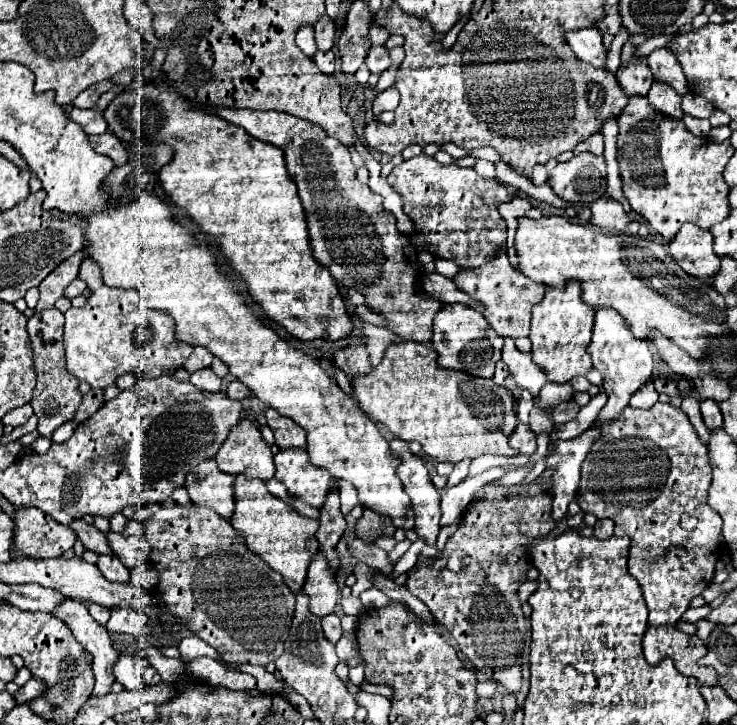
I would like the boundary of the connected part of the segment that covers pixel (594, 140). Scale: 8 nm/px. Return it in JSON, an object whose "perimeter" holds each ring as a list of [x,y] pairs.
{"perimeter":[[[595,132],[593,136],[589,136],[581,144],[577,144],[575,150],[573,150],[573,154],[585,152],[585,150],[591,152],[591,154],[595,154],[595,156],[601,156],[601,152],[603,152],[603,136],[601,136],[601,132]]]}

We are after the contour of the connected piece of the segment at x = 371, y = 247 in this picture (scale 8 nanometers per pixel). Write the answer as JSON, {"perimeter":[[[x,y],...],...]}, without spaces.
{"perimeter":[[[219,108],[217,116],[285,152],[287,172],[297,182],[305,208],[313,258],[327,266],[341,286],[361,292],[367,308],[385,318],[387,330],[403,340],[429,342],[433,316],[441,310],[441,302],[421,290],[421,266],[411,238],[397,230],[397,220],[383,208],[383,198],[355,178],[355,164],[347,146],[321,132],[315,124],[285,112]]]}

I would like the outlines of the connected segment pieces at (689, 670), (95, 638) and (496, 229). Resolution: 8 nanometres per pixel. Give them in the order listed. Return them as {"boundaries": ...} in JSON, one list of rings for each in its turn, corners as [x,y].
{"boundaries":[[[[649,626],[647,632],[645,632],[645,636],[643,636],[643,656],[645,656],[645,660],[647,660],[649,664],[657,664],[657,662],[663,660],[665,656],[669,656],[669,658],[673,658],[673,662],[675,662],[675,666],[677,666],[677,670],[679,670],[681,674],[685,674],[685,676],[695,676],[699,682],[703,682],[703,678],[705,678],[705,672],[703,672],[705,668],[697,666],[697,660],[699,660],[701,656],[705,656],[705,652],[707,652],[707,646],[703,644],[703,640],[699,640],[697,636],[683,634],[683,632],[677,630],[675,626],[657,626],[657,628]]],[[[65,598],[57,610],[51,610],[51,614],[65,622],[75,640],[93,656],[93,672],[97,680],[93,694],[107,694],[115,682],[115,678],[109,674],[109,666],[117,660],[117,652],[109,640],[107,628],[89,616],[85,604],[69,598]]],[[[419,154],[393,168],[393,172],[389,174],[389,186],[401,194],[403,212],[413,220],[417,232],[423,236],[425,248],[429,248],[429,252],[441,258],[452,260],[463,268],[475,268],[485,264],[489,256],[493,256],[495,248],[505,242],[507,230],[505,230],[503,218],[497,212],[497,206],[501,202],[509,202],[513,194],[509,194],[501,182],[481,178],[473,168],[459,168],[455,164],[445,166],[445,164],[439,164],[435,158]]]]}

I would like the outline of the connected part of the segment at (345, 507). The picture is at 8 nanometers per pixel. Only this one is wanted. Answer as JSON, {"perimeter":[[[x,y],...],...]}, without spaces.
{"perimeter":[[[339,480],[339,494],[341,494],[341,512],[343,512],[343,514],[351,512],[351,508],[355,508],[355,506],[359,504],[359,500],[357,500],[357,490],[355,490],[349,482]]]}

